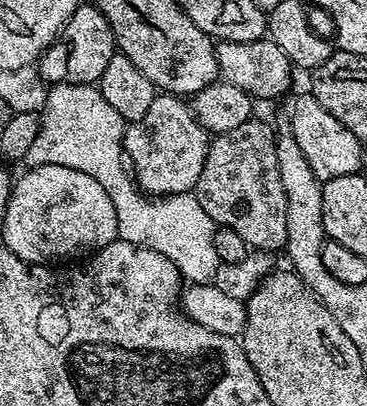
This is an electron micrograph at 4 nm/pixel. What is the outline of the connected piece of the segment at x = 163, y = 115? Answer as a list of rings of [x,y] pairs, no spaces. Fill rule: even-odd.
[[[160,92],[153,99],[149,111],[141,115],[141,119],[130,122],[123,129],[123,152],[129,162],[133,180],[148,197],[173,197],[178,193],[192,192],[201,175],[201,167],[205,163],[205,155],[209,144],[209,134],[202,129],[193,115],[190,104],[182,96]]]

